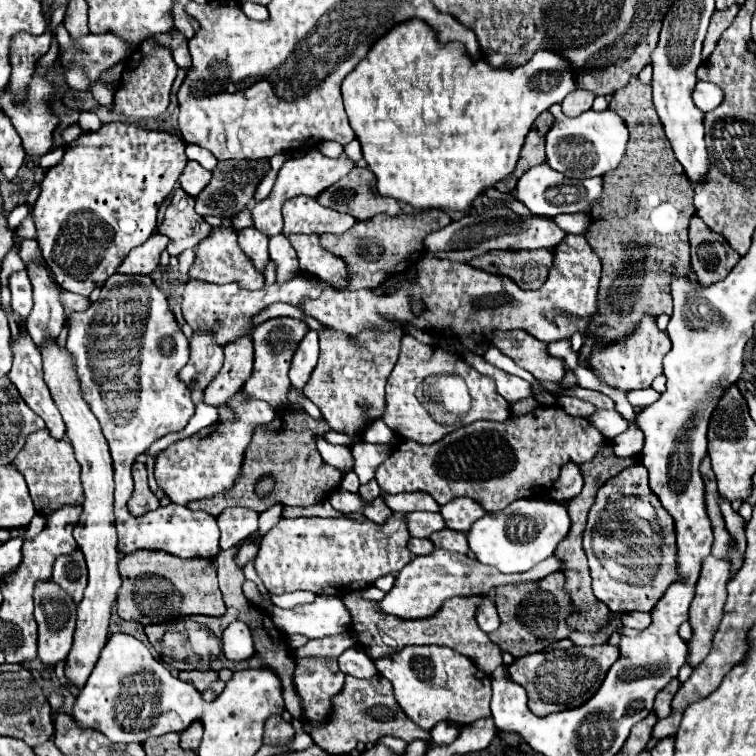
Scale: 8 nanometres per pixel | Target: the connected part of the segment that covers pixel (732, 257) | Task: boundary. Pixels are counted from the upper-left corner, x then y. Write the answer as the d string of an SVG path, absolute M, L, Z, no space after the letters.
M696 215L690 221L690 253L696 281L704 287L722 281L740 261L736 251L728 249L724 237L716 237Z

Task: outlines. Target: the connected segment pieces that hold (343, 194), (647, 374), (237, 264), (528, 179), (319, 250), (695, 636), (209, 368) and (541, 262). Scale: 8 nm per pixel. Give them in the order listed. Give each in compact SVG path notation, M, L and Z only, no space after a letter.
M354 167L348 177L326 189L326 193L320 193L318 203L340 213L350 213L358 221L372 219L378 213L400 213L398 201L378 193L376 175L366 167Z
M646 315L640 323L640 327L634 331L632 339L628 339L626 343L620 341L620 345L610 345L608 349L600 349L600 353L596 353L596 357L592 357L592 365L590 369L604 379L610 387L618 387L624 391L632 391L632 389L648 389L652 385L652 381L662 375L662 359L664 355L670 351L670 339L666 333L662 333L656 327L656 319Z
M218 227L208 233L204 241L196 247L194 263L188 271L190 279L196 281L208 281L208 283L238 283L240 289L260 289L264 287L264 275L254 269L254 263L244 255L244 251L238 247L236 241L238 233L230 227Z
M546 163L528 169L516 183L514 197L520 201L524 207L530 209L534 215L544 215L544 217L556 217L560 213L580 213L580 211L590 211L592 203L600 197L602 193L602 179L592 177L592 179L568 179L562 173L556 173L550 169Z
M290 235L288 239L290 239L292 247L296 249L302 271L316 275L318 279L326 281L334 289L342 291L348 287L346 263L340 257L328 253L320 245L318 235Z
M706 557L704 565L702 565L702 573L700 579L696 583L696 597L690 605L690 625L692 625L692 639L688 641L688 665L692 669L696 669L706 655L712 649L712 639L718 631L718 625L724 617L724 603L726 603L726 583L730 579L730 569L728 569L728 561L720 561L716 557Z
M198 329L190 337L190 361L182 367L180 379L192 391L204 391L224 361L222 347L214 341L210 329Z
M492 251L470 261L472 267L512 279L520 289L540 289L552 267L552 253L538 251Z

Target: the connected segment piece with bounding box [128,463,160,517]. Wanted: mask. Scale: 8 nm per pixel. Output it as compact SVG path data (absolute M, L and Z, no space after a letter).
M134 463L132 465L132 479L134 479L134 491L132 497L128 501L128 511L134 517L140 517L148 511L154 511L160 507L158 499L154 497L154 493L148 489L148 473L146 473L146 465L142 463Z

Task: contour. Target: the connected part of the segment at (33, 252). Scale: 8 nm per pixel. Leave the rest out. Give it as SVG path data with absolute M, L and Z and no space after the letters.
M30 239L30 241L22 241L20 255L22 255L24 263L28 263L28 261L30 261L30 259L34 259L34 257L40 257L40 251L38 251L36 241L34 241L34 239Z

